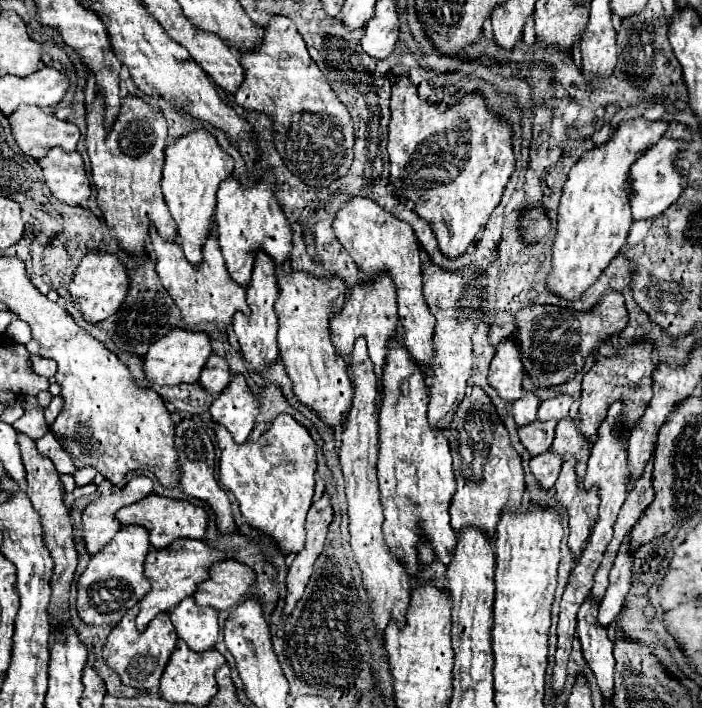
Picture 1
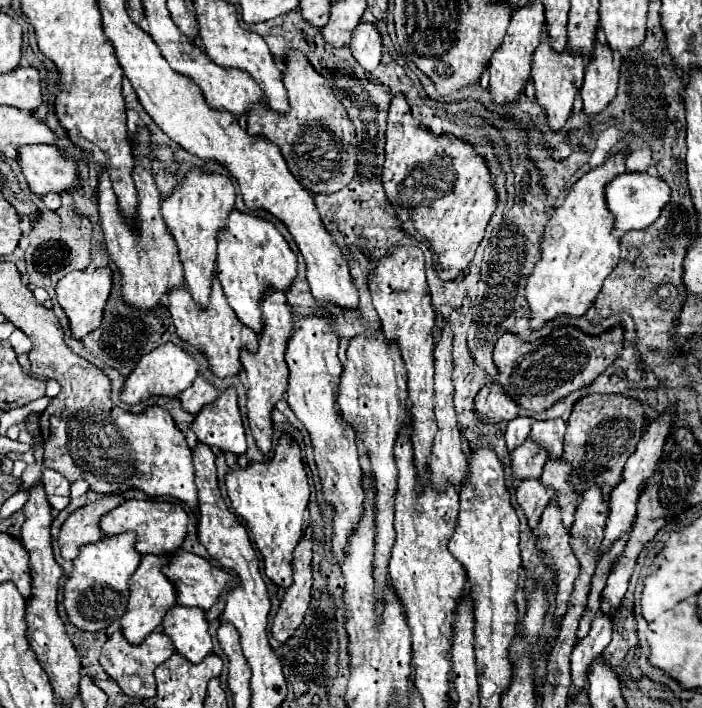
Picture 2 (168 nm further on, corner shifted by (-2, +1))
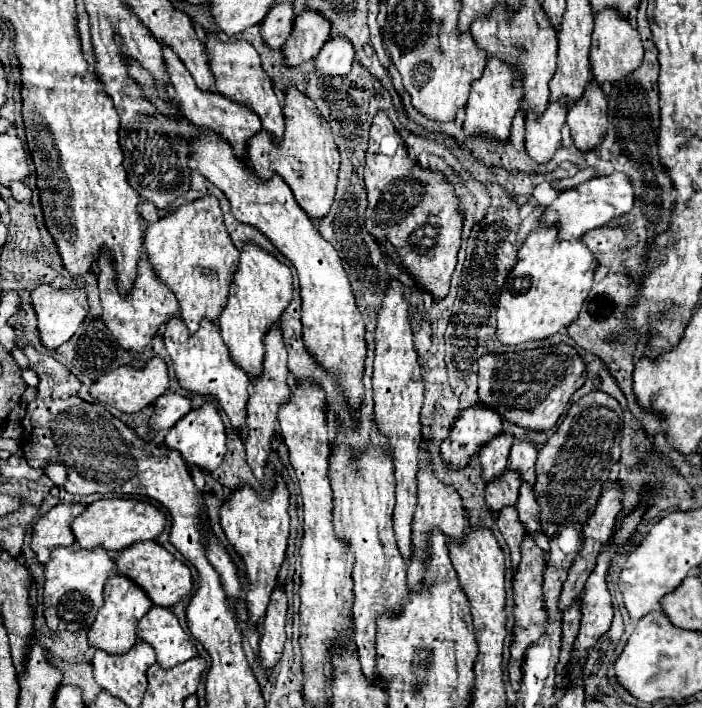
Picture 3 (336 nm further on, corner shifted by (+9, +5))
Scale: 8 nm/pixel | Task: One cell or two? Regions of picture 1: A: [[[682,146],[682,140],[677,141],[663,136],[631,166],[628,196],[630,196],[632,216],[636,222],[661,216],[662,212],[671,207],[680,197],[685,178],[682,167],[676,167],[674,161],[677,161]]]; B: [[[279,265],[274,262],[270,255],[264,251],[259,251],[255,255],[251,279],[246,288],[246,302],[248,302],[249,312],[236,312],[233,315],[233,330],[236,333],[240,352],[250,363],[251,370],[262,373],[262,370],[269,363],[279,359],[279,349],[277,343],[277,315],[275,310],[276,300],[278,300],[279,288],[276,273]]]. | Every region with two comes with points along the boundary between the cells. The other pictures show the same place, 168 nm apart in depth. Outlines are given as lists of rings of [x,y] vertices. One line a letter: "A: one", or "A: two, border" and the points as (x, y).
A: one
B: one

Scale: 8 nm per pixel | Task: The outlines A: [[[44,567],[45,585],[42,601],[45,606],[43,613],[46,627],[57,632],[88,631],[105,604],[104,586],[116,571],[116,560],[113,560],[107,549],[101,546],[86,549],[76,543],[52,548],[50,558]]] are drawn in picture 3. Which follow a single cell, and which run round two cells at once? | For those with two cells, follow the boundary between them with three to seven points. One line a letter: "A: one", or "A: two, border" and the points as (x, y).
A: one

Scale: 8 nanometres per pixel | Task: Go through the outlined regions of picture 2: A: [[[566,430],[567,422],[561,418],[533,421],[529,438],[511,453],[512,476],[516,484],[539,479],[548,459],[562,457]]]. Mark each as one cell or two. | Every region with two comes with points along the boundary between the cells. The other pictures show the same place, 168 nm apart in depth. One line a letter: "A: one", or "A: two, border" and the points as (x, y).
A: two, border (529, 438), (534, 440), (549, 458)

